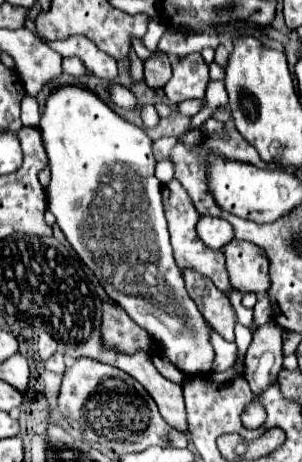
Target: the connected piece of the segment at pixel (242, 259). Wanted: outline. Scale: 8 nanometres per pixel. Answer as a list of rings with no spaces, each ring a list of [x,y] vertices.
[[[233,239],[223,247],[227,259],[229,281],[241,293],[265,293],[269,289],[269,259],[265,253],[247,241]]]

